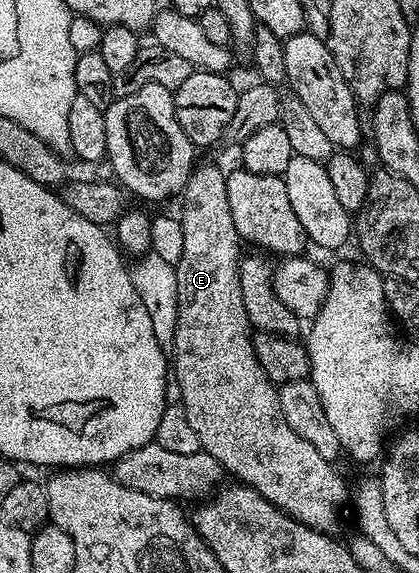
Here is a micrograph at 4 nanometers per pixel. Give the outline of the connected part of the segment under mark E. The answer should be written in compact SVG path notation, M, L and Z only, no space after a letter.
M205 163L194 166L193 171L189 174L189 179L185 183L184 191L180 192L181 212L179 218L183 229L183 255L176 263L177 269L177 288L179 289L179 313L177 314L177 324L175 325L175 337L173 338L173 349L171 352L171 373L175 377L179 377L179 389L181 390L181 408L187 413L187 422L191 424L191 429L195 429L195 434L199 436L201 442L201 450L206 451L211 457L215 457L215 461L219 461L219 465L226 472L233 474L234 480L240 481L245 486L255 489L264 497L271 505L275 505L279 510L290 515L292 519L298 519L303 525L307 525L311 529L321 531L324 535L336 536L337 530L341 527L341 514L347 511L347 504L351 499L351 491L345 487L345 479L336 471L334 464L324 459L322 454L314 449L308 441L303 441L303 437L299 437L299 433L295 433L295 429L291 429L291 425L287 425L287 417L283 417L283 409L279 405L279 397L277 396L278 388L267 377L267 373L263 373L263 365L259 365L259 361L255 357L255 349L253 348L253 336L251 334L251 324L247 317L247 309L243 305L243 293L239 285L239 265L243 258L243 240L240 233L235 229L235 221L231 218L231 204L227 202L227 181L225 180L226 172L220 171L213 163Z

